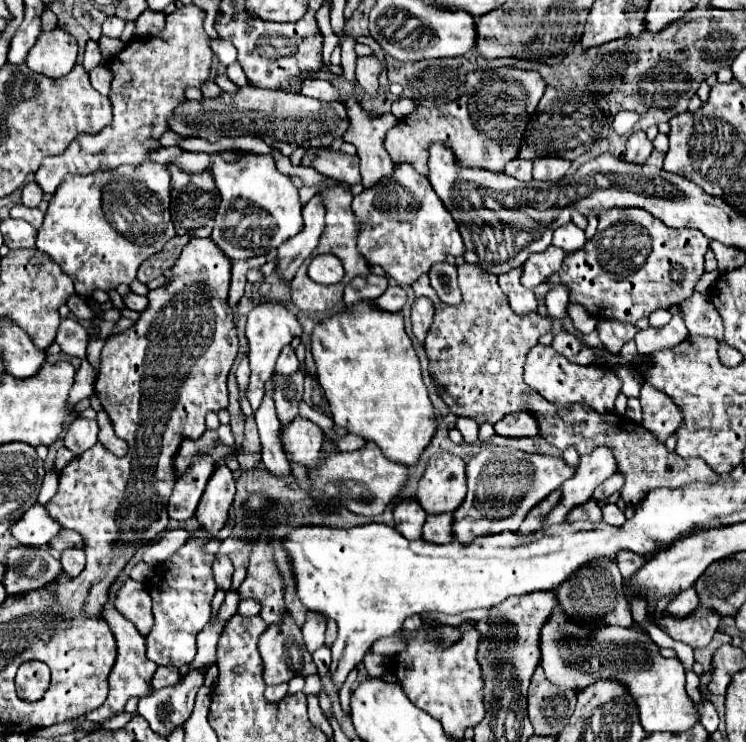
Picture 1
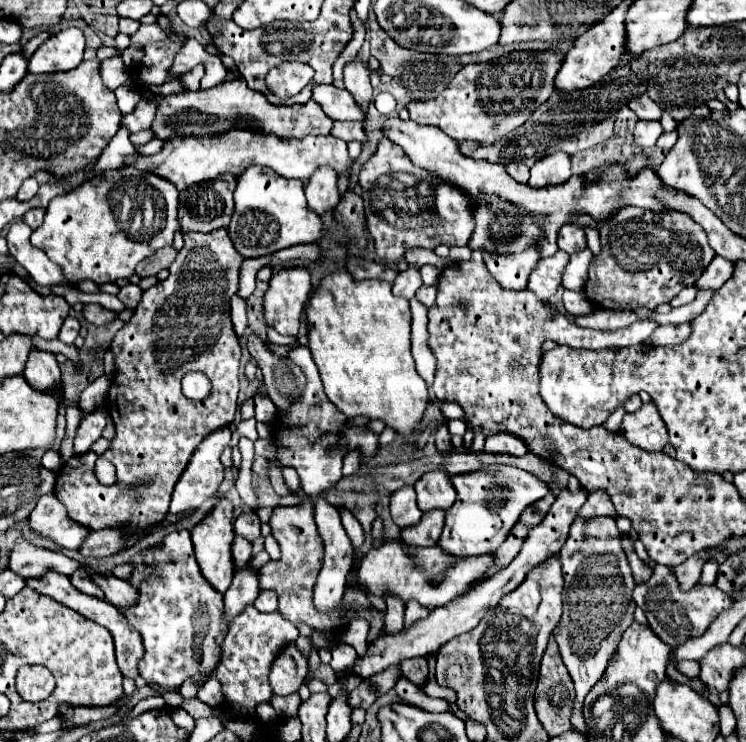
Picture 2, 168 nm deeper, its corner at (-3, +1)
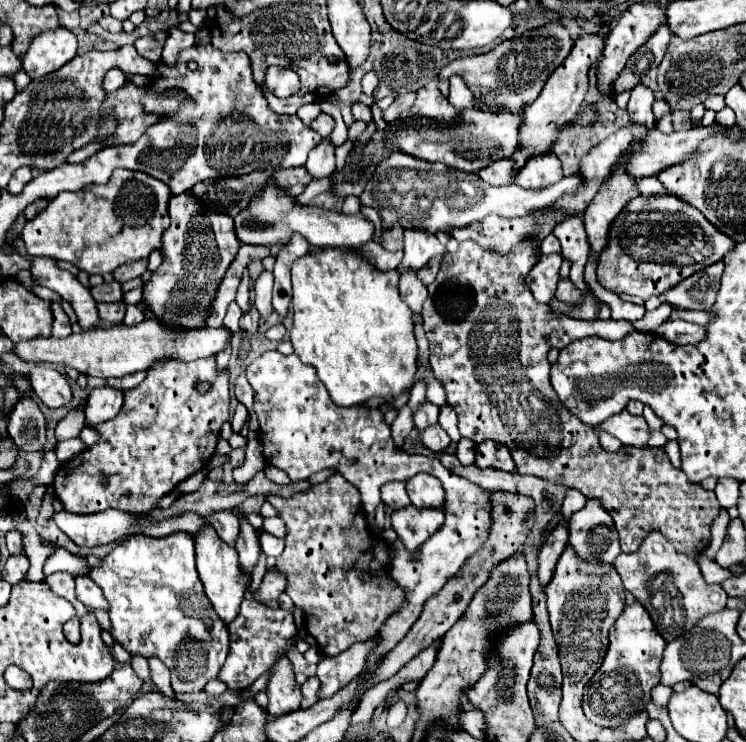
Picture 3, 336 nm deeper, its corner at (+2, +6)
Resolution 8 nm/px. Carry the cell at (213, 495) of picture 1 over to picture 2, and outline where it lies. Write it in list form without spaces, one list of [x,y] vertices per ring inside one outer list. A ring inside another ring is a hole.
[[[222,498],[218,500],[216,508],[192,530],[192,542],[196,550],[196,560],[200,564],[202,576],[216,588],[220,594],[224,594],[232,582],[234,576],[234,560],[230,556],[230,544],[234,540],[234,530],[232,530],[232,502]]]

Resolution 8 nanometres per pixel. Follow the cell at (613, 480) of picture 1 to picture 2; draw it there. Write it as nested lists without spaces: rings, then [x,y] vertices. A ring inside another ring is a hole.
[[[592,492],[586,504],[578,510],[578,516],[612,516],[614,520],[618,518],[606,492]]]

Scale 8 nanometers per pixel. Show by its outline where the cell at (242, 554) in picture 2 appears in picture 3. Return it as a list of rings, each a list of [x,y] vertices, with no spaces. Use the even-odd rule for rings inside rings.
[[[217,511],[209,517],[209,523],[217,529],[217,535],[225,541],[225,543],[235,543],[239,537],[239,519],[237,515],[233,515],[231,511]]]

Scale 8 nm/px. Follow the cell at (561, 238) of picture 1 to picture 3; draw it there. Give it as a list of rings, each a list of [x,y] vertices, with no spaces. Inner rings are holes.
[[[573,217],[573,219],[565,219],[565,223],[559,223],[553,229],[555,237],[561,241],[561,255],[571,263],[571,283],[581,291],[589,291],[585,279],[583,279],[583,267],[589,255],[589,241],[587,241],[587,233],[583,227],[583,219],[581,217]]]

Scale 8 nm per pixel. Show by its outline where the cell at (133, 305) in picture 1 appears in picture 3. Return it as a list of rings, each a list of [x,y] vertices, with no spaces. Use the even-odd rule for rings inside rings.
[[[111,281],[111,283],[91,287],[91,295],[97,303],[101,303],[101,301],[121,301],[123,299],[123,289],[121,289],[119,281]]]

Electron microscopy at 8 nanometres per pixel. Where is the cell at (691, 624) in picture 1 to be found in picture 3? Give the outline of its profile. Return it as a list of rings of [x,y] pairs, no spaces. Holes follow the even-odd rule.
[[[657,531],[649,533],[649,537],[641,545],[641,551],[631,555],[621,553],[615,559],[615,569],[619,571],[625,589],[647,609],[655,623],[655,629],[665,641],[681,637],[685,631],[693,629],[697,621],[707,613],[725,609],[725,603],[729,599],[721,585],[705,583],[693,557],[677,553],[675,547],[669,545],[669,541]]]

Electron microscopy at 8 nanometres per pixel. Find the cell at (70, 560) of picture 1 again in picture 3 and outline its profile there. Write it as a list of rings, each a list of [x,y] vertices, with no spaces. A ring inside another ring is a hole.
[[[75,577],[75,595],[79,601],[83,601],[91,611],[93,609],[107,609],[105,597],[101,595],[101,589],[91,581],[91,577]]]

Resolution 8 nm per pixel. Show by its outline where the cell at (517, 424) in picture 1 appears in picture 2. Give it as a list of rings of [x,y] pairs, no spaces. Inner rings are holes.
[[[498,432],[494,436],[486,438],[486,446],[484,446],[486,454],[510,454],[510,456],[524,456],[526,454],[526,444],[516,438],[510,436],[508,432]]]

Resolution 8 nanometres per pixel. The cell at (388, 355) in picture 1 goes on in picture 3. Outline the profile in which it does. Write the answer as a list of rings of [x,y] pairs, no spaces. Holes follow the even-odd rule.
[[[319,249],[293,265],[293,329],[291,343],[303,363],[315,367],[333,403],[353,407],[367,399],[395,399],[409,391],[417,373],[417,341],[413,317],[399,297],[397,271],[377,271],[357,249]]]

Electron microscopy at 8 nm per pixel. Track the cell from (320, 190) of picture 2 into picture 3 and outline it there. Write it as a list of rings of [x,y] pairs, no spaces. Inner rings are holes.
[[[325,137],[311,153],[305,163],[305,169],[313,179],[329,177],[335,171],[335,145]]]

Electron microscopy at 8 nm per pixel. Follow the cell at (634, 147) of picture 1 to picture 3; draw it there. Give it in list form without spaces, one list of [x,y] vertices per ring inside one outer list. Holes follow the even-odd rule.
[[[635,85],[633,91],[631,91],[631,99],[629,99],[629,105],[627,105],[627,111],[629,111],[629,117],[631,117],[631,123],[643,131],[643,133],[649,133],[653,131],[657,125],[657,119],[653,115],[653,91],[643,87],[643,85]]]

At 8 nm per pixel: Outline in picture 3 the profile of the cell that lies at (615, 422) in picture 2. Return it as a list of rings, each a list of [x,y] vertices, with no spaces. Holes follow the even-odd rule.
[[[599,431],[599,443],[601,443],[601,447],[605,449],[605,451],[617,451],[617,449],[621,449],[623,447],[623,443],[619,441],[619,439],[615,439],[613,435],[609,435],[607,431]]]

